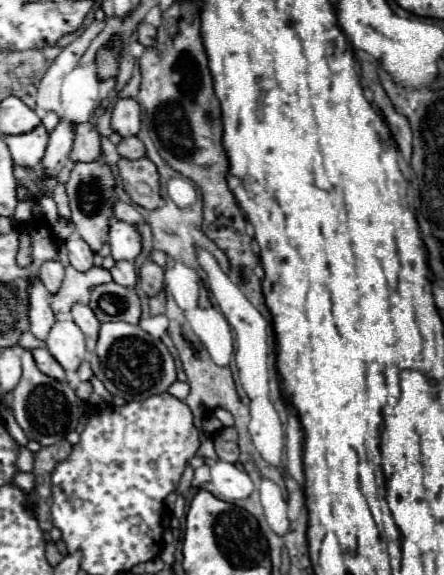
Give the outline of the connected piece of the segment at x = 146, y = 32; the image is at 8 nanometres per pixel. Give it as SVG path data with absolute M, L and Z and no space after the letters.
M141 22L139 28L137 28L137 38L143 46L153 46L155 44L155 38L157 38L157 28L153 24L147 24L147 22Z

